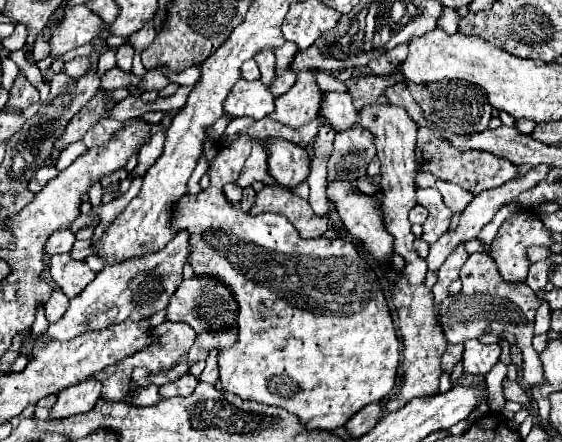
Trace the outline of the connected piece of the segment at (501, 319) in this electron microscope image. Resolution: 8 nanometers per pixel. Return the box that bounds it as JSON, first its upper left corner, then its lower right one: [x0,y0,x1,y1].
[440,254,544,386]

